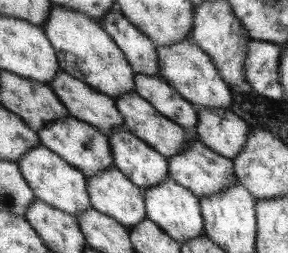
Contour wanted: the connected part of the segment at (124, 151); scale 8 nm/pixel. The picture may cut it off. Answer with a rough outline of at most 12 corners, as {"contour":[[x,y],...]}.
{"contour":[[123,126],[106,135],[113,166],[143,190],[167,178],[167,158]]}

